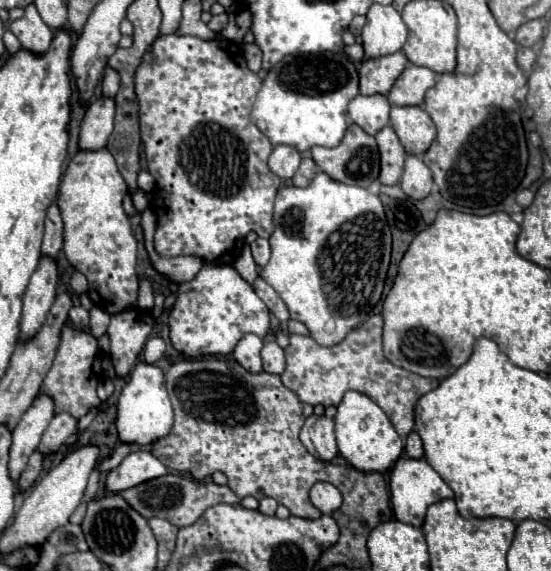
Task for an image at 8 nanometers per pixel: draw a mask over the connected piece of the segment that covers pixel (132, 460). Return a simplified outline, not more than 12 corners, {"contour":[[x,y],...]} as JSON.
{"contour":[[138,449],[108,471],[106,489],[134,487],[168,473],[150,451]]}

